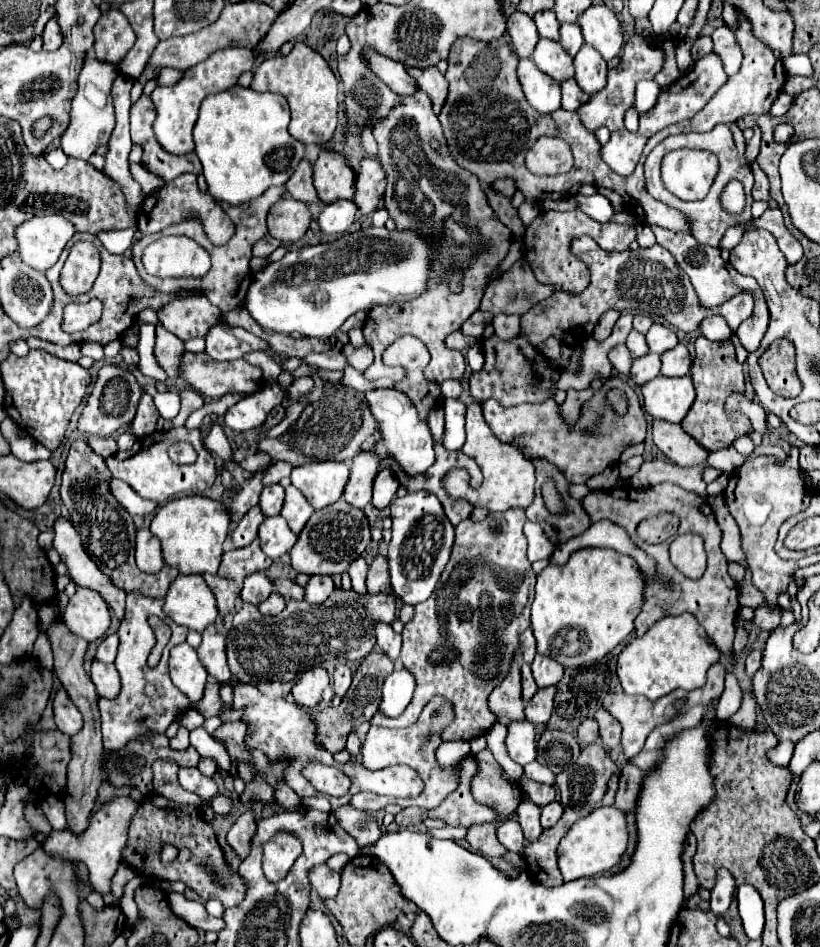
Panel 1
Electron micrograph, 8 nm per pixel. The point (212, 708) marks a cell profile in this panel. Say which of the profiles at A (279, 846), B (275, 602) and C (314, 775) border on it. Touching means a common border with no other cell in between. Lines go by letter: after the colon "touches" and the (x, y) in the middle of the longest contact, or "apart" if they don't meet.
A: apart
B: apart
C: apart

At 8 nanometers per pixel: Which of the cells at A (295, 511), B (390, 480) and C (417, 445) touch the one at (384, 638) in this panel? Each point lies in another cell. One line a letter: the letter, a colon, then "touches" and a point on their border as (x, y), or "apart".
A: apart
B: apart
C: apart

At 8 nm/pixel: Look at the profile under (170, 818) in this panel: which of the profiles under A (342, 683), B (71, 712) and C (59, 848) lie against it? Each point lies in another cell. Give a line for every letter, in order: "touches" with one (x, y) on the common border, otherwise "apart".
A: apart
B: apart
C: touches (127, 831)

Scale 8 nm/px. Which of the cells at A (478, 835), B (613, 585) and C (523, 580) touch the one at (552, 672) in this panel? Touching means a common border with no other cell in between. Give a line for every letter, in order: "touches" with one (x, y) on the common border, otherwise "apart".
A: apart
B: touches (551, 659)
C: apart

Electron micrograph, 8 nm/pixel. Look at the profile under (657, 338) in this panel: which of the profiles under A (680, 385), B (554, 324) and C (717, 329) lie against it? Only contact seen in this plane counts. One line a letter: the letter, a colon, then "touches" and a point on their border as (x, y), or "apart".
A: apart
B: touches (667, 325)
C: apart

